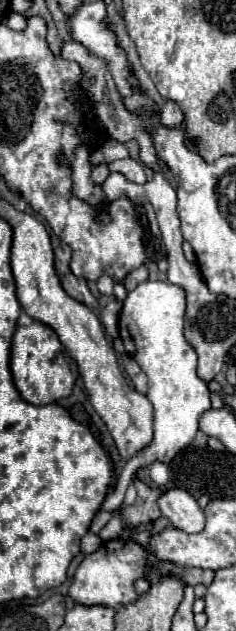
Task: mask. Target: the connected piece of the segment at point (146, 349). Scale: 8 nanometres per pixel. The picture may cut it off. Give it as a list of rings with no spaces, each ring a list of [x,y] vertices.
[[[145,281],[139,283],[135,291],[127,293],[119,317],[119,335],[125,343],[125,351],[149,377],[147,399],[155,407],[155,433],[153,443],[123,467],[113,493],[107,494],[101,509],[113,511],[120,507],[137,465],[151,465],[155,461],[171,463],[175,455],[195,439],[201,415],[211,409],[209,389],[195,373],[197,353],[183,337],[183,317],[185,293],[181,287],[171,285],[169,281]]]

